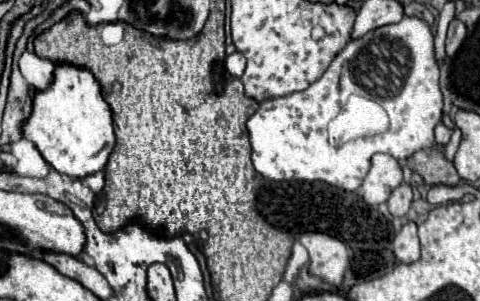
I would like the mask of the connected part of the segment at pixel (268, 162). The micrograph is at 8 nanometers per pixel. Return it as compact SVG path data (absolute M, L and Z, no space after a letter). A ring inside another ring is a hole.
M404 16L398 24L388 24L358 40L350 40L322 78L306 90L262 102L254 116L248 118L246 130L252 144L252 164L264 180L326 182L340 190L354 192L364 182L374 154L384 152L396 160L410 158L414 152L434 144L434 128L440 122L442 92L438 86L434 34L424 20ZM382 36L386 36L386 40L382 40ZM384 54L388 54L390 60ZM350 94L368 96L382 104L390 116L390 128L382 136L360 138L358 144L334 148L328 142L326 126L346 106Z

